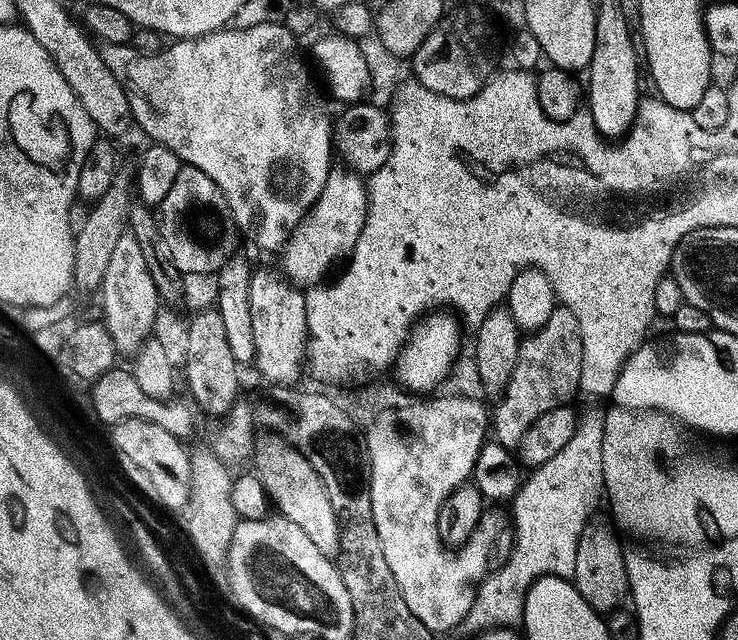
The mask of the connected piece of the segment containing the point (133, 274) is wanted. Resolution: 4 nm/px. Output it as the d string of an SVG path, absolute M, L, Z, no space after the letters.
M125 234L118 238L118 244L114 246L110 262L106 265L106 274L99 296L104 303L102 323L108 328L117 353L139 352L145 340L153 335L155 316L162 307L162 297L154 286L154 278L150 278L146 258L142 258L142 246L138 246L135 236Z

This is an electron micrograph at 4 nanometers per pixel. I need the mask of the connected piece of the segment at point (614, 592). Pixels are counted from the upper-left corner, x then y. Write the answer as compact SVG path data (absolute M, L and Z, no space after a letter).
M594 516L583 527L582 535L578 540L577 557L575 559L575 574L572 582L575 591L588 603L588 608L607 614L615 611L623 598L629 593L628 575L626 574L624 560L624 546L615 528L607 518Z

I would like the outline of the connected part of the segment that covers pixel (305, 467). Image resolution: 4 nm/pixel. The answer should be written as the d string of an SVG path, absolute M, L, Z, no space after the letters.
M271 430L257 435L254 441L255 460L255 475L260 477L275 511L290 518L294 526L299 526L310 537L310 542L322 550L322 554L335 557L340 551L340 518L331 505L325 483L310 462L290 442Z

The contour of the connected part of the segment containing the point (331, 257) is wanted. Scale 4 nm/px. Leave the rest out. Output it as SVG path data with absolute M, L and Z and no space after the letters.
M347 166L333 167L326 178L326 186L322 186L322 194L314 202L311 210L304 215L302 222L290 234L290 238L284 243L284 247L279 249L280 256L279 271L283 277L290 283L296 285L301 290L307 290L321 283L320 278L327 272L335 260L351 257L356 249L358 238L362 234L362 226L368 213L368 190L365 181L360 173L353 172Z

